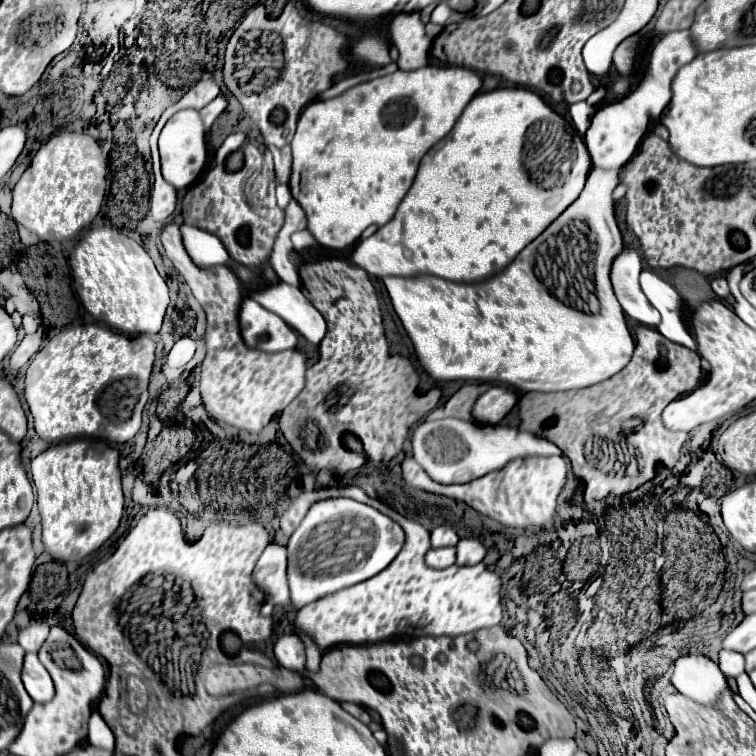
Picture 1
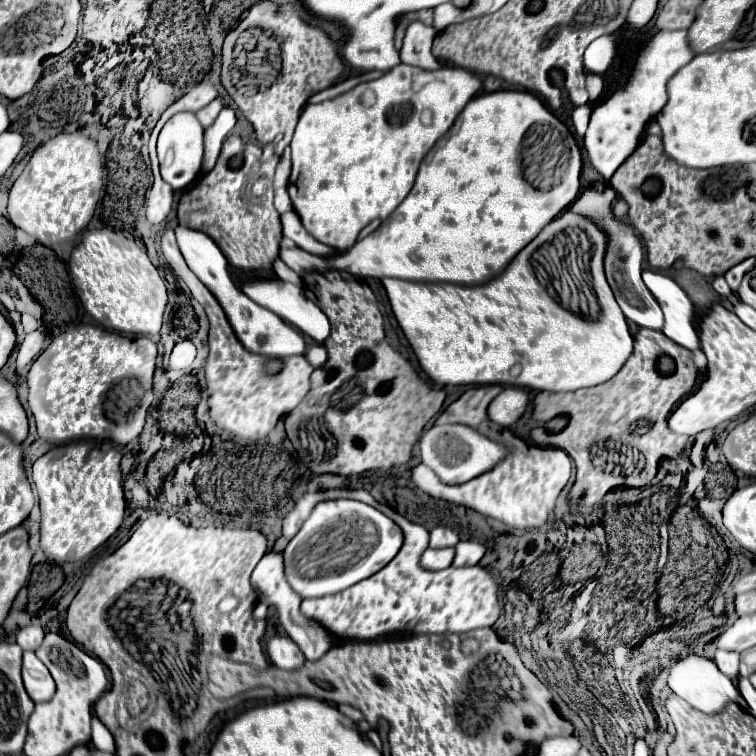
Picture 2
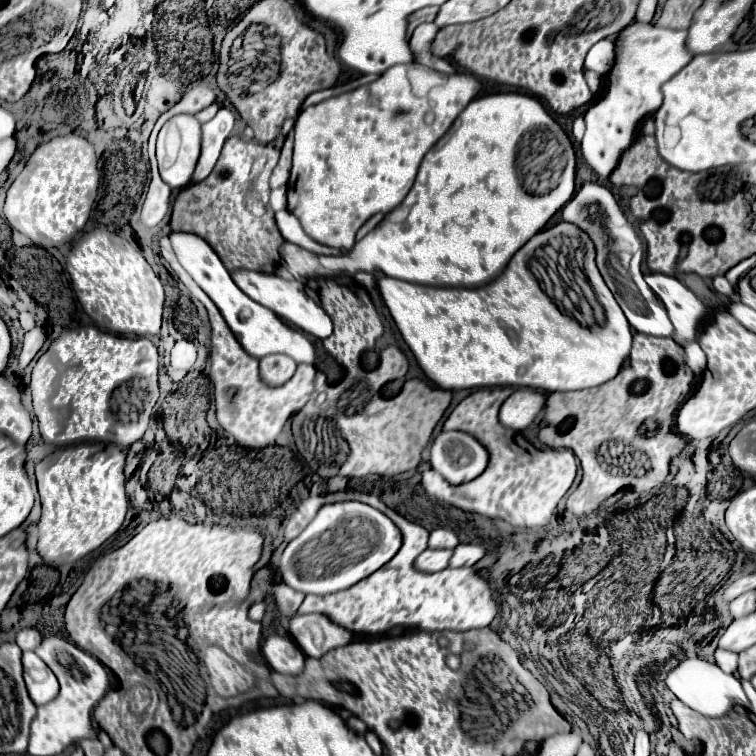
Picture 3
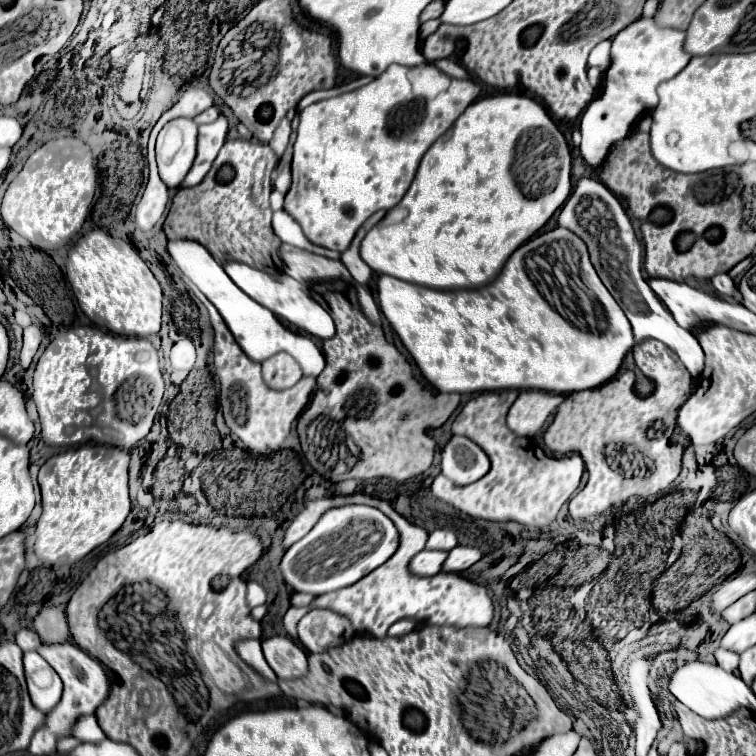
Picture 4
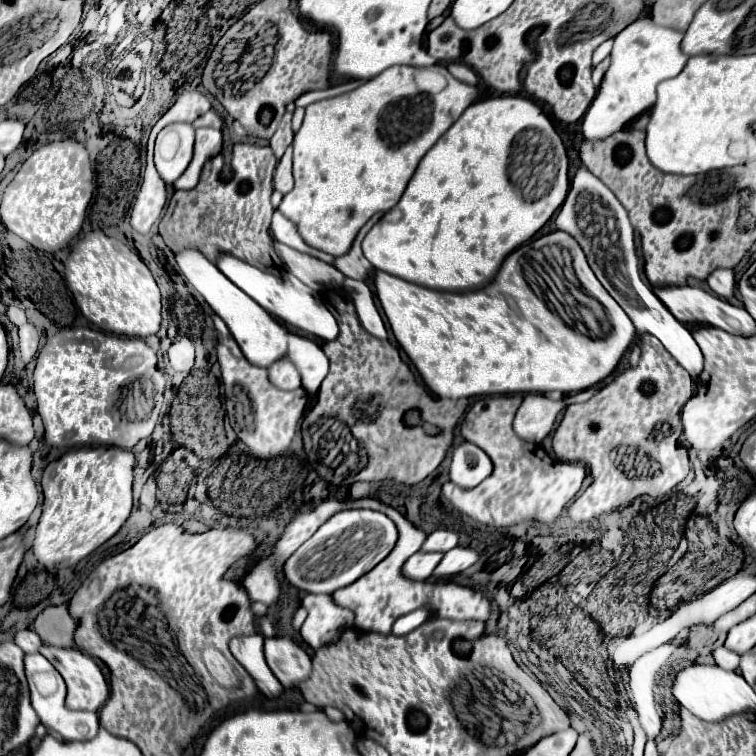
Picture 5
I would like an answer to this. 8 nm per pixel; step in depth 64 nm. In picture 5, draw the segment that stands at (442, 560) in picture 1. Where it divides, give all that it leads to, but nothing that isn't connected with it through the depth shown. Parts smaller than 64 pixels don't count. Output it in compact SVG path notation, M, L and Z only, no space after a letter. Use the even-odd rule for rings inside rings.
M416 552L404 564L404 576L412 580L428 580L434 572L434 566L444 558L442 552Z

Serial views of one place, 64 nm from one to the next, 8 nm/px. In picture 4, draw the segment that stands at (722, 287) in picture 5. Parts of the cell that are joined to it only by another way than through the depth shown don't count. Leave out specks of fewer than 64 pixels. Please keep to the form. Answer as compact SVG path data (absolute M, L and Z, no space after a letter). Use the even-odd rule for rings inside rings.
M716 274L714 278L712 278L712 286L716 288L716 292L718 294L722 294L722 296L732 296L734 294L734 282L732 282L732 278L728 276L728 274Z

